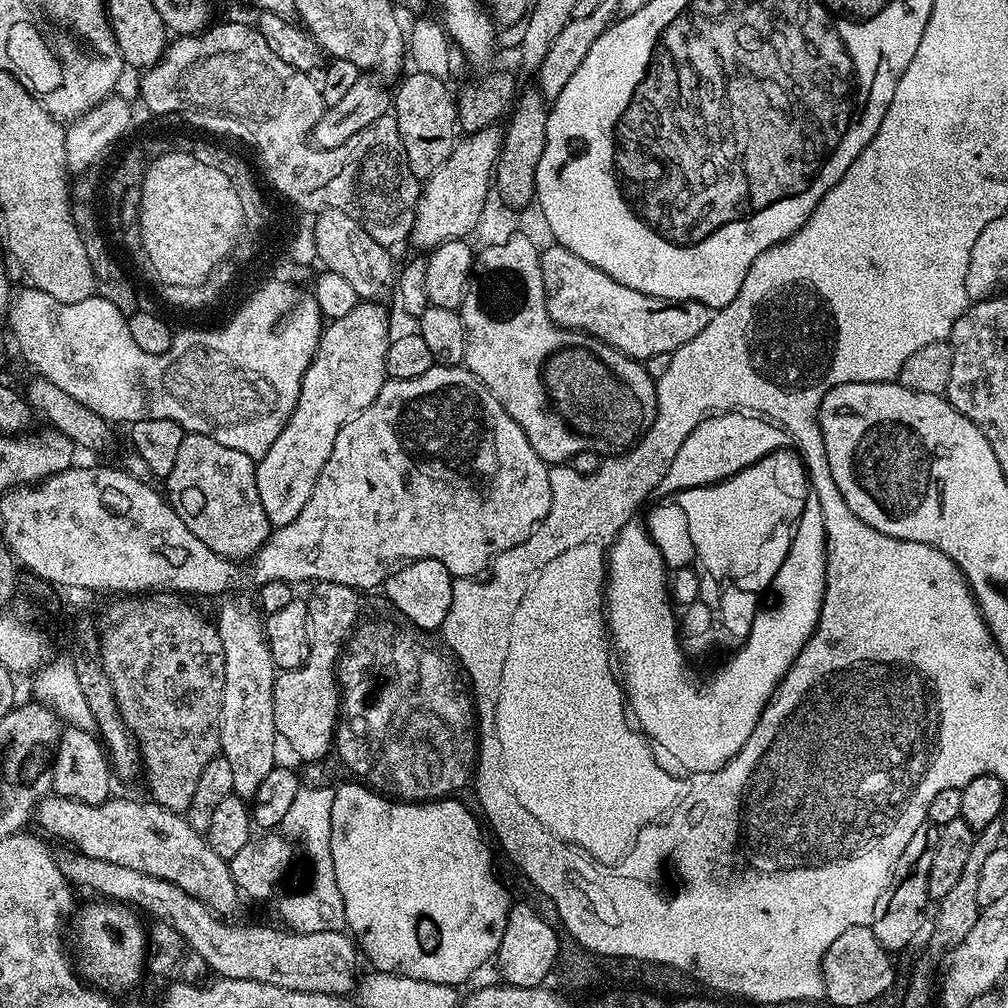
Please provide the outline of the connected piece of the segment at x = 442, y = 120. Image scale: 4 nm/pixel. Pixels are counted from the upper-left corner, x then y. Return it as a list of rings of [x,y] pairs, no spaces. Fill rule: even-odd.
[[[417,70],[410,72],[396,90],[394,88],[394,115],[410,170],[418,178],[427,178],[438,170],[438,166],[442,166],[442,162],[446,162],[446,158],[450,158],[456,145],[457,97],[448,89],[447,79]]]

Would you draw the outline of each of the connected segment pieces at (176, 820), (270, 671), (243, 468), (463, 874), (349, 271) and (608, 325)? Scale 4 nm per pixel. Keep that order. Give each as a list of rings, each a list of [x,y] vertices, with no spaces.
[[[49,794],[36,805],[35,823],[40,823],[52,836],[66,840],[75,851],[92,858],[102,858],[114,862],[118,866],[130,866],[130,870],[142,870],[154,878],[162,878],[198,898],[204,905],[211,908],[217,916],[232,918],[240,908],[240,892],[236,889],[237,877],[228,868],[228,861],[214,854],[207,839],[190,826],[187,815],[172,812],[158,803],[144,800],[116,800],[110,798],[101,804],[87,804],[71,800],[65,796]]]
[[[228,598],[215,619],[223,642],[223,698],[219,718],[221,755],[233,771],[233,795],[250,800],[275,768],[278,737],[274,726],[273,686],[276,667],[264,636],[263,619],[238,598]]]
[[[189,432],[178,446],[178,458],[166,484],[168,503],[193,534],[218,555],[244,562],[267,542],[270,525],[258,498],[256,460],[242,454],[242,450],[230,450],[230,446],[222,446],[222,442],[206,434]]]
[[[352,782],[356,784],[344,784],[341,788],[337,787],[334,791],[334,810],[330,810],[330,854],[334,858],[334,874],[338,878],[338,890],[342,894],[342,902],[346,910],[346,928],[354,937],[355,943],[358,945],[359,951],[362,953],[363,959],[369,960],[371,967],[377,972],[393,972],[399,976],[409,976],[410,978],[418,978],[426,982],[438,982],[439,984],[451,984],[453,986],[460,986],[463,980],[468,980],[484,963],[491,961],[496,955],[500,939],[504,933],[506,926],[506,918],[508,917],[508,909],[510,907],[510,899],[508,900],[508,892],[502,885],[496,881],[496,876],[492,873],[492,852],[488,849],[488,844],[484,841],[484,836],[480,833],[481,821],[475,820],[472,817],[472,812],[464,804],[459,804],[456,798],[441,798],[431,802],[397,802],[360,782]]]
[[[333,208],[323,209],[315,217],[314,238],[317,240],[317,254],[319,263],[334,274],[342,274],[350,286],[354,286],[357,297],[360,298],[384,298],[389,295],[390,285],[394,280],[394,268],[392,272],[393,253],[383,248],[350,214],[342,214],[342,210]]]
[[[552,242],[549,243],[549,248],[546,247],[540,254],[540,265],[542,266],[542,282],[546,290],[546,306],[550,318],[555,324],[562,328],[578,328],[582,332],[588,332],[591,336],[597,336],[602,342],[606,342],[610,346],[614,346],[622,354],[633,356],[636,360],[641,362],[647,360],[654,354],[673,353],[679,350],[686,342],[690,342],[690,338],[695,338],[698,334],[702,334],[702,330],[706,330],[706,322],[708,321],[710,310],[702,302],[697,300],[681,300],[673,302],[671,300],[663,300],[657,296],[647,296],[638,290],[630,290],[630,286],[622,286],[622,282],[614,282],[614,278],[610,278],[610,274],[606,274],[602,270],[598,270],[598,266],[590,266],[590,262],[582,262],[582,258],[578,258],[578,254],[570,254],[570,250],[566,250],[561,244]]]

